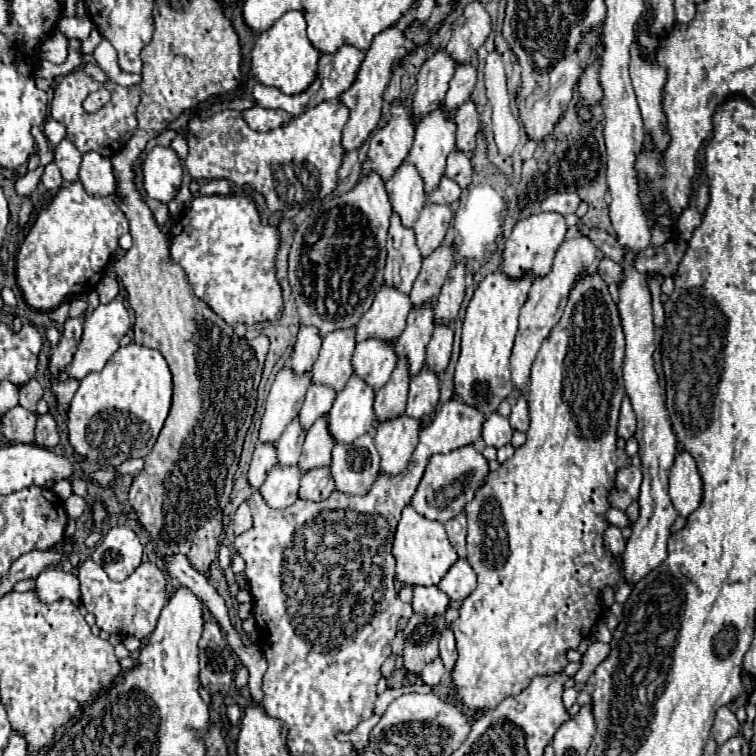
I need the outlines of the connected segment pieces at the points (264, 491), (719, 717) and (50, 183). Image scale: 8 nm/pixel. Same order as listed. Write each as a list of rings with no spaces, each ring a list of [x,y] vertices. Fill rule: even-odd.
[[[275,465],[267,475],[265,483],[259,487],[259,493],[263,495],[267,505],[271,505],[271,509],[285,509],[287,505],[293,505],[297,501],[299,481],[301,473],[297,465],[287,469]]]
[[[719,707],[711,729],[711,737],[717,741],[717,745],[723,745],[727,739],[735,737],[737,733],[739,733],[739,721],[735,713],[729,707]]]
[[[51,161],[49,165],[45,165],[43,175],[41,175],[41,183],[43,183],[45,189],[49,189],[49,191],[57,191],[57,189],[61,187],[63,177],[61,177],[61,173],[59,173],[59,169],[57,169],[57,165],[55,165],[53,161]]]

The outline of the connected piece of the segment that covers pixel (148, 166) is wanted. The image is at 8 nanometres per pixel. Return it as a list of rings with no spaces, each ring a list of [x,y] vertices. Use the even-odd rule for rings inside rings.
[[[153,147],[143,161],[143,189],[151,199],[169,203],[181,185],[183,165],[171,147]]]

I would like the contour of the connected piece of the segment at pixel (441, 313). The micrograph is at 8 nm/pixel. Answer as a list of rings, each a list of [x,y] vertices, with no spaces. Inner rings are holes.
[[[453,265],[437,301],[435,301],[435,325],[451,325],[459,313],[465,297],[465,265]]]

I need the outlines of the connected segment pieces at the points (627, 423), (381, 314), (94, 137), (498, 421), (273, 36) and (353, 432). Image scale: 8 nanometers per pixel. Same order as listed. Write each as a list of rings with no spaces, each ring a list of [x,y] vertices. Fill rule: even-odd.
[[[625,397],[625,399],[623,399],[623,405],[621,405],[621,417],[619,417],[619,429],[617,429],[619,437],[623,437],[623,439],[633,437],[633,433],[635,433],[635,425],[637,425],[635,413],[633,413],[633,409],[631,409],[629,399]]]
[[[383,287],[377,293],[371,309],[361,317],[361,321],[355,327],[357,343],[365,339],[393,343],[399,337],[399,333],[403,333],[403,325],[409,311],[411,301],[405,293],[393,287]]]
[[[75,69],[69,75],[61,77],[53,89],[53,99],[51,99],[51,117],[59,123],[65,125],[67,129],[67,139],[81,151],[81,153],[89,153],[89,151],[97,151],[103,157],[113,157],[121,145],[135,133],[137,127],[137,117],[135,117],[135,109],[139,105],[139,85],[131,85],[131,87],[121,87],[113,81],[105,81],[105,83],[97,83],[93,79],[89,79],[83,69]],[[97,89],[109,89],[111,91],[111,101],[101,107],[97,113],[87,113],[83,109],[83,99]]]
[[[491,413],[483,425],[483,441],[495,449],[507,445],[511,441],[513,429],[509,425],[509,419],[501,417],[499,413]]]
[[[287,11],[267,31],[259,33],[259,39],[251,53],[251,71],[259,79],[259,83],[277,87],[285,95],[301,93],[313,83],[321,53],[307,39],[305,27],[307,25],[303,11]]]
[[[353,375],[345,389],[335,397],[329,411],[329,433],[335,443],[349,445],[373,429],[373,401],[375,391],[363,379]]]

